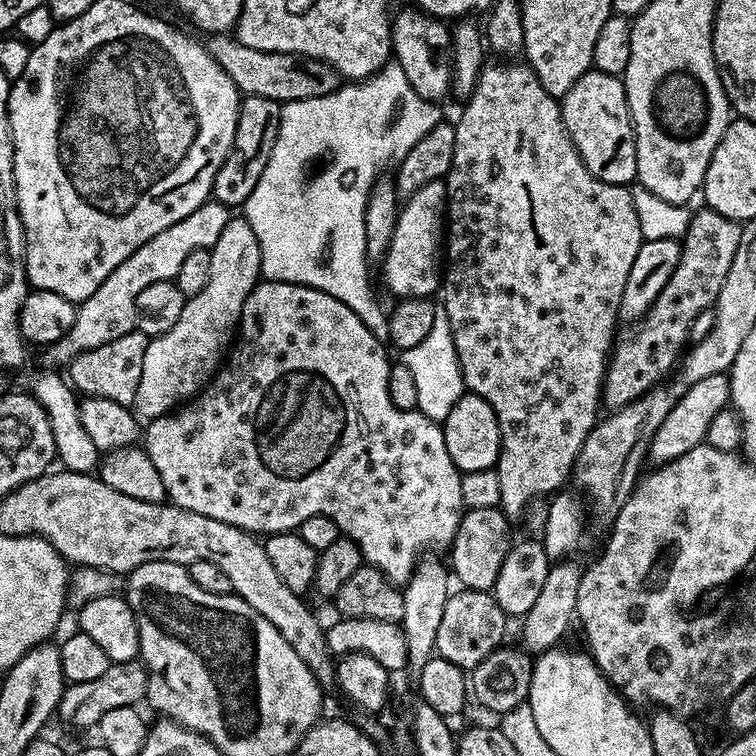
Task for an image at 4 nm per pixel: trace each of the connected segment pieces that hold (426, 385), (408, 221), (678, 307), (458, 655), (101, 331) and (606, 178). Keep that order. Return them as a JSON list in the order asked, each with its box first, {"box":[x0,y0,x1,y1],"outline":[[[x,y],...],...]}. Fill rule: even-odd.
[{"box":[402,304,466,422],"outline":[[[442,304],[436,305],[434,327],[427,334],[425,341],[405,349],[402,362],[414,377],[418,391],[417,409],[431,420],[443,422],[458,398],[465,395],[466,389],[457,358],[457,348],[454,346],[453,332],[450,330],[449,319]]]},{"box":[382,180,448,298],"outline":[[[444,180],[426,182],[422,190],[407,197],[403,201],[400,217],[394,226],[394,234],[390,238],[390,246],[386,250],[382,261],[384,267],[384,284],[393,292],[393,297],[426,296],[429,298],[437,295],[442,284],[442,276],[438,269],[442,264],[442,245],[446,240],[446,213],[448,211],[448,185]]]},{"box":[602,206,744,409],"outline":[[[707,206],[701,209],[700,213],[697,211],[693,215],[682,237],[680,261],[670,282],[662,286],[662,294],[654,298],[650,310],[646,310],[644,317],[635,325],[636,333],[632,340],[621,335],[611,349],[602,389],[605,409],[622,408],[661,383],[677,367],[689,343],[688,335],[690,326],[694,326],[694,318],[716,303],[722,282],[726,282],[730,262],[734,262],[734,254],[738,254],[738,242],[744,229],[739,220],[726,218]]]},{"box":[435,588,510,670],"outline":[[[469,588],[453,591],[442,610],[435,655],[465,670],[476,668],[482,658],[505,643],[504,627],[507,624],[510,624],[509,617],[504,615],[491,591],[475,592]]]},{"box":[47,198,230,366],"outline":[[[209,198],[205,204],[198,206],[194,214],[186,214],[182,222],[174,222],[174,226],[162,230],[162,234],[154,234],[150,242],[138,246],[122,266],[118,266],[90,294],[90,298],[79,301],[74,318],[74,326],[58,342],[47,345],[49,365],[67,366],[72,359],[86,350],[94,350],[98,346],[106,346],[106,342],[114,342],[114,338],[122,338],[122,334],[133,331],[136,328],[136,299],[146,286],[154,286],[154,282],[163,280],[175,281],[178,269],[193,250],[207,248],[211,250],[214,242],[218,242],[218,234],[226,230],[226,222],[230,219],[230,209],[225,204]]]},{"box":[560,70,636,186],"outline":[[[595,70],[582,74],[562,97],[560,113],[564,115],[564,129],[590,174],[602,182],[625,186],[636,180],[636,135],[621,77]]]}]

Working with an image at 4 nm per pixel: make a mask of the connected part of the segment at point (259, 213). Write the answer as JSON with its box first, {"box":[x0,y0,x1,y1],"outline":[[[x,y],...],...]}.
{"box":[242,62,442,342],"outline":[[[389,62],[383,68],[378,69],[373,76],[368,76],[365,80],[359,82],[345,83],[337,92],[331,92],[318,98],[302,98],[301,100],[289,100],[281,107],[280,125],[278,126],[278,138],[274,142],[274,150],[270,150],[270,162],[266,162],[266,170],[262,170],[262,178],[258,178],[258,186],[246,198],[242,206],[243,219],[247,220],[249,226],[254,230],[258,238],[260,247],[260,270],[264,280],[281,280],[287,284],[305,284],[311,288],[322,290],[334,298],[338,298],[346,306],[366,322],[366,330],[374,334],[381,342],[388,338],[388,312],[382,305],[376,304],[372,311],[368,309],[368,299],[372,296],[372,288],[364,284],[364,264],[368,260],[368,251],[366,250],[366,202],[370,190],[381,179],[383,170],[387,164],[395,165],[404,159],[405,154],[418,142],[418,138],[424,137],[429,130],[434,130],[434,126],[441,123],[442,116],[433,101],[422,98],[410,86],[406,74],[402,71],[402,66],[395,62]]]}

